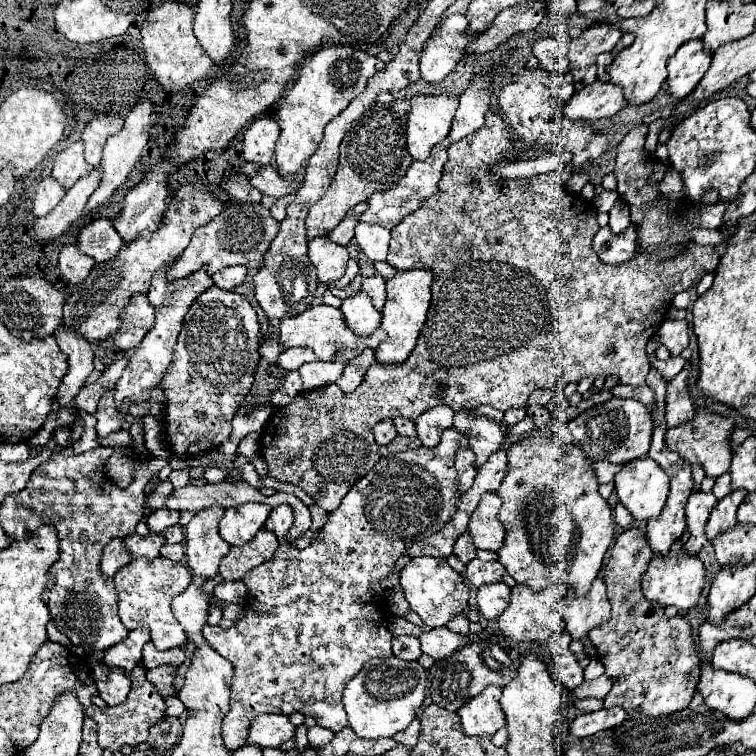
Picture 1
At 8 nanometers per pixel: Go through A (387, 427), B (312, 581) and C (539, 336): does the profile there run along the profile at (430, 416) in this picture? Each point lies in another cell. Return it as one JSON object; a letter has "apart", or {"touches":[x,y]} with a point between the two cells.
{"A":"apart","B":{"touches":[439,440]},"C":{"touches":[432,407]}}

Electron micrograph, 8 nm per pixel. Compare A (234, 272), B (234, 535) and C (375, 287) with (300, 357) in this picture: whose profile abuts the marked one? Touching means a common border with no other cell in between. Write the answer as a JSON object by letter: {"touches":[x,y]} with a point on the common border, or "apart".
{"A":"apart","B":"apart","C":"apart"}

